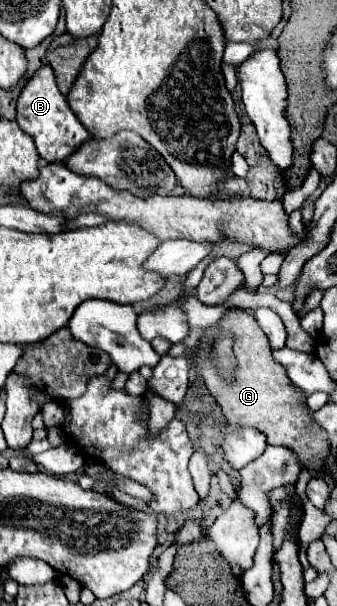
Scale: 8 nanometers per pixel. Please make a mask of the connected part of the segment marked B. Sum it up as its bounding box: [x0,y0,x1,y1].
[17,66,91,162]

